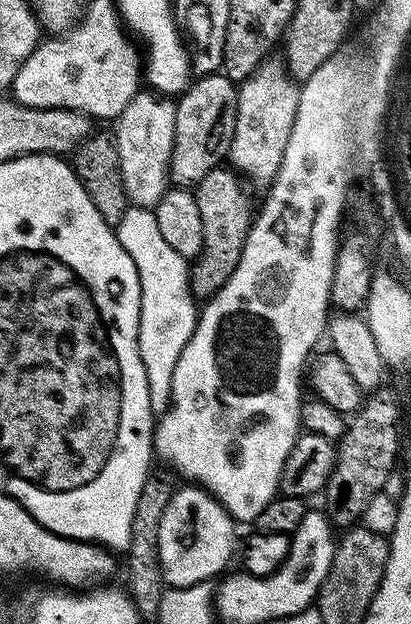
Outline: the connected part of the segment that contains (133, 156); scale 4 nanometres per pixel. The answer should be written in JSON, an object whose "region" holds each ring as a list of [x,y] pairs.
{"region":[[[140,90],[133,98],[129,98],[129,106],[125,106],[125,110],[114,117],[113,135],[119,155],[121,178],[128,201],[134,207],[154,209],[169,189],[175,137],[175,105],[174,99],[154,90]]]}

